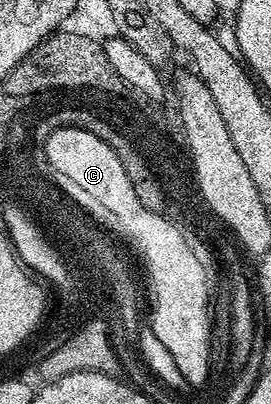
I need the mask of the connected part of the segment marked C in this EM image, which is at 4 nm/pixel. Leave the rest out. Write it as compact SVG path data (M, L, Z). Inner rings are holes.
M56 130L46 139L45 159L48 161L48 167L56 185L72 201L76 200L80 204L77 206L88 217L100 217L100 221L108 221L112 229L119 229L119 234L132 237L132 242L140 245L140 253L148 257L148 265L143 272L148 277L149 287L152 288L151 336L165 347L166 356L173 360L173 370L185 379L189 387L207 386L209 384L208 369L213 368L212 314L210 300L208 301L210 287L204 282L200 257L194 255L186 239L181 239L180 232L172 229L172 225L164 225L164 221L157 221L156 217L152 217L152 213L144 213L144 209L136 205L136 197L132 197L132 189L128 189L128 177L124 177L124 169L120 169L120 161L116 161L116 157L112 157L112 153L108 153L108 149L104 149L104 145L96 141L96 137L90 137L88 133L81 130Z

